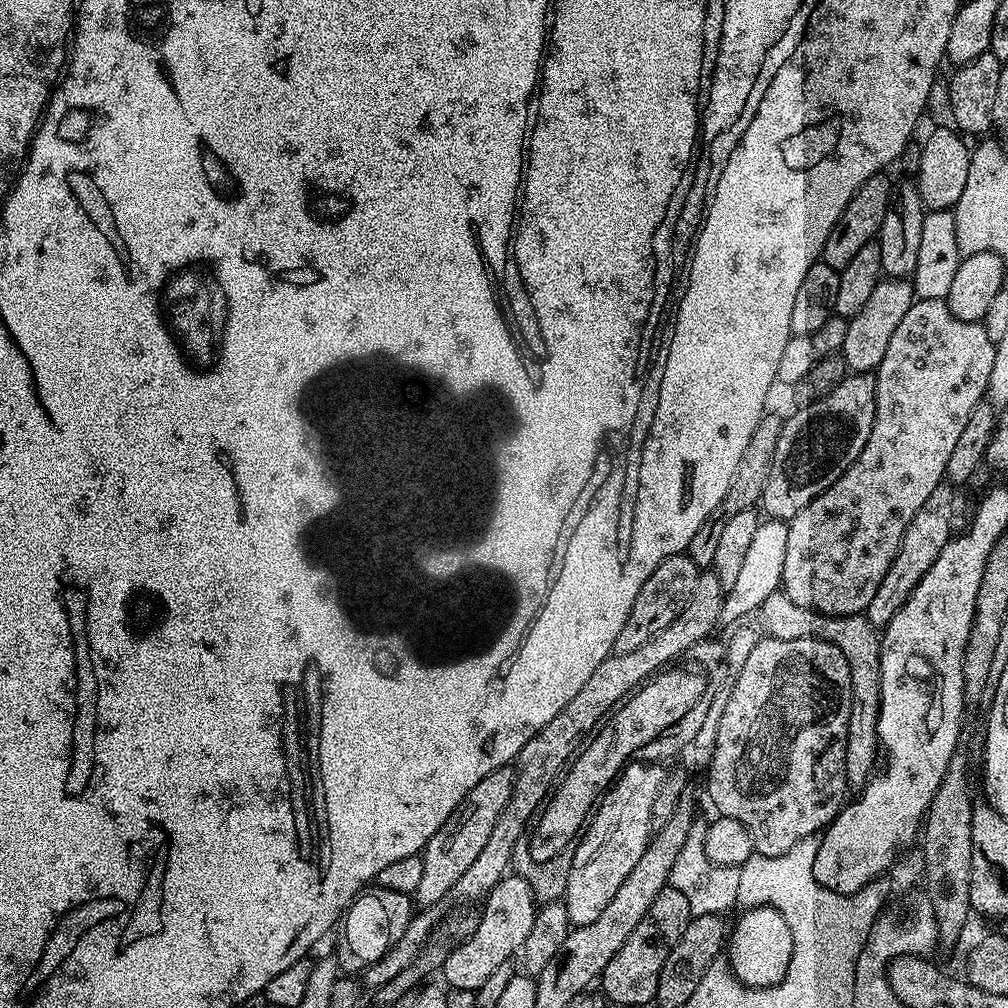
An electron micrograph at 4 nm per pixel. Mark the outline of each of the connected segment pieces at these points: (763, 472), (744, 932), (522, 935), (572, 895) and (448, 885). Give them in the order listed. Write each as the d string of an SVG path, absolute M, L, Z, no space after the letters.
M765 414L758 422L758 427L754 430L754 435L751 436L745 452L742 453L742 459L738 462L738 470L734 470L734 478L730 478L730 490L726 490L726 498L722 498L722 502L713 510L712 517L702 525L698 534L694 534L694 538L690 538L686 555L695 562L697 568L711 569L724 523L730 518L734 518L734 514L738 514L738 510L756 508L761 503L766 490L766 482L770 478L770 466L774 462L774 450L778 447L778 438L782 438L784 422L783 415L772 416L772 414Z
M767 906L744 908L741 913L726 940L726 960L732 972L747 988L769 988L782 982L792 961L792 931L786 927L784 915Z
M506 874L490 890L479 909L476 929L470 933L463 944L454 949L442 969L442 980L448 988L461 988L475 992L502 966L502 962L512 960L523 949L526 937L530 935L530 926L534 926L534 914L538 901L530 886L521 876Z
M646 760L629 761L612 786L604 792L592 820L589 821L580 838L578 849L574 852L569 881L562 897L573 927L590 925L594 922L602 911L606 910L606 906L610 904L611 898L614 898L614 894L618 892L619 886L622 886L627 875L634 870L635 863L642 858L642 853L651 840L650 810L653 809L654 800L657 798L657 792L664 782L665 775L665 768L648 764Z
M505 766L486 774L470 794L446 818L446 822L430 838L430 842L425 846L422 853L424 861L422 862L422 879L420 879L418 890L414 894L414 900L421 909L430 908L437 904L448 891L452 890L458 878L466 874L466 870L478 858L478 853L482 851L482 846L486 846L486 838L490 838L490 830L494 830L494 822L498 822L498 814L510 800L510 794L514 790L516 781L515 767Z

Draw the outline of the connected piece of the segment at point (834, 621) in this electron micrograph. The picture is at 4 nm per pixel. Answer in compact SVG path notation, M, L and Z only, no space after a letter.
M782 591L774 592L766 602L762 602L759 611L759 618L764 619L764 632L774 638L786 638L787 640L797 640L803 636L810 636L813 640L825 640L834 646L838 646L838 650L842 650L842 654L846 654L846 666L850 666L850 686L852 687L852 709L850 710L850 722L848 723L848 741L846 742L846 774L848 775L848 783L852 786L860 786L869 779L870 773L873 771L872 763L875 762L876 756L878 760L878 749L880 748L880 739L878 738L878 714L880 713L880 636L877 629L873 628L872 623L869 622L867 615L861 614L858 616L823 616L820 612L810 610L806 606L798 606L794 602L790 602L790 598Z

